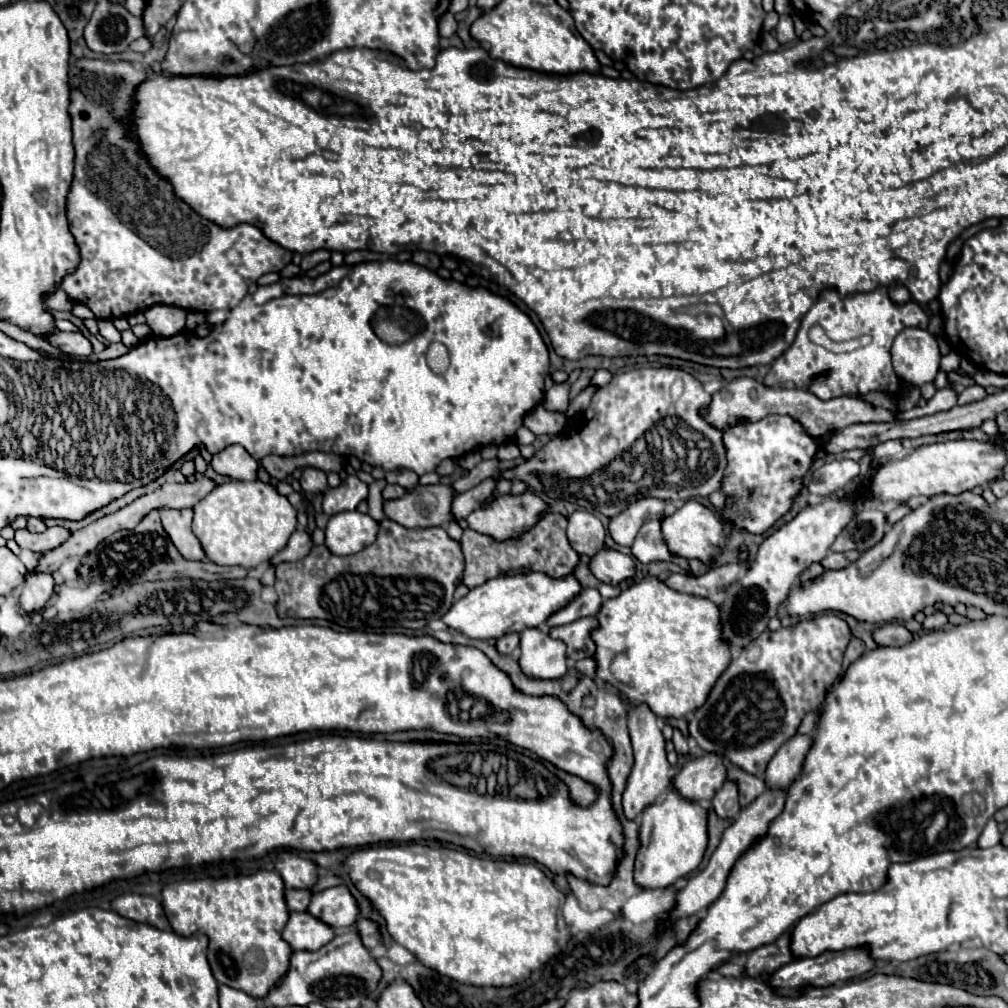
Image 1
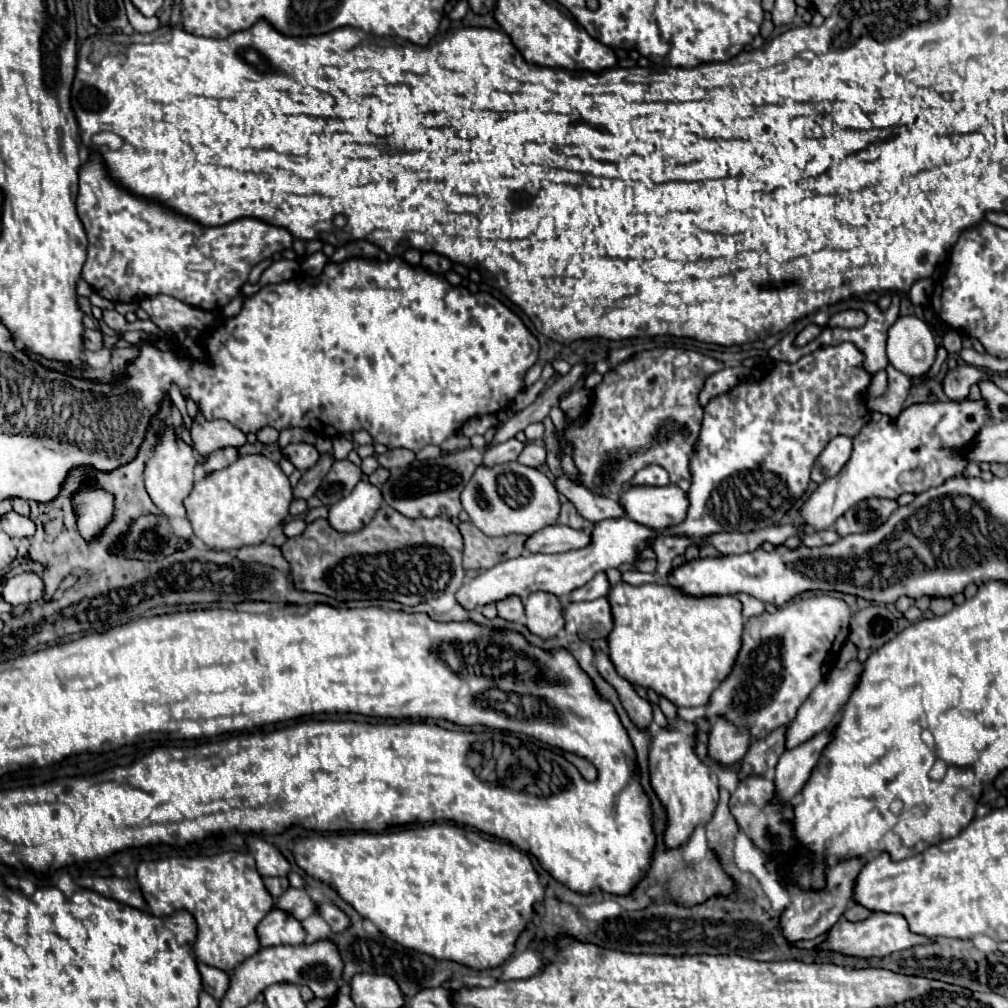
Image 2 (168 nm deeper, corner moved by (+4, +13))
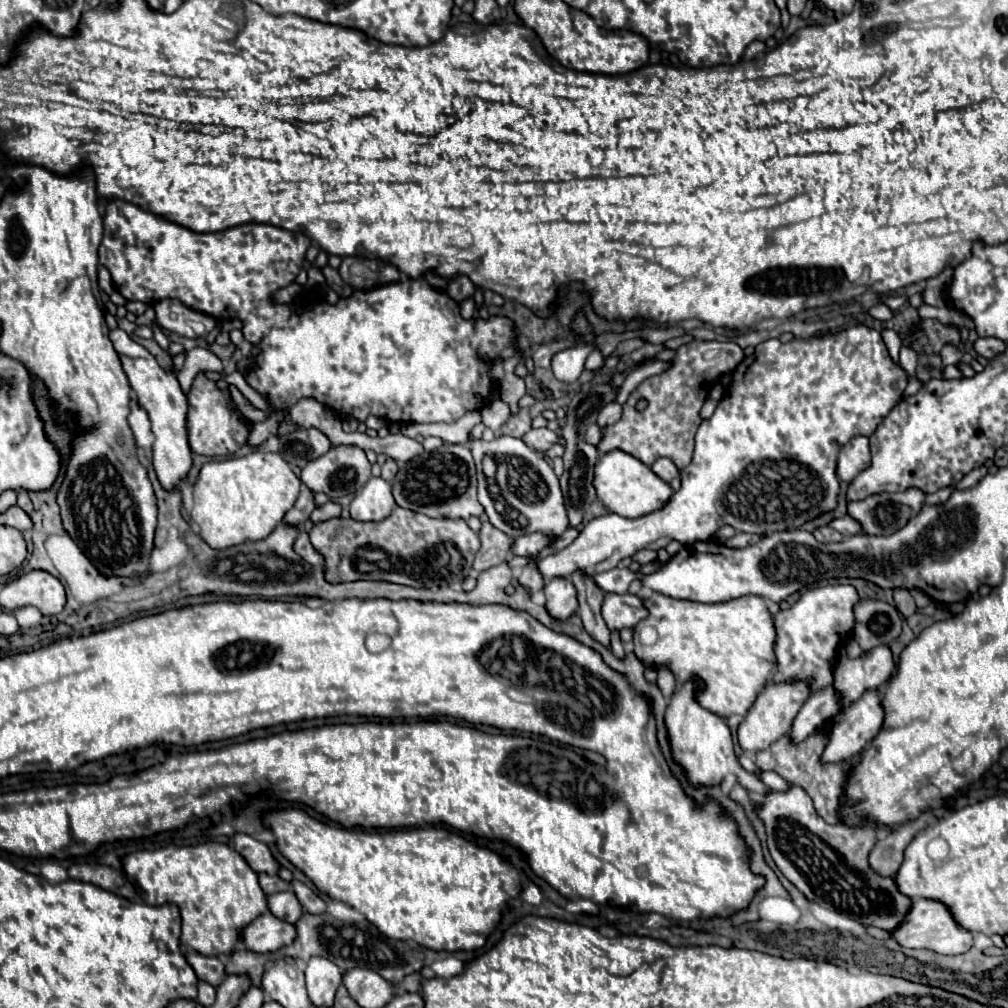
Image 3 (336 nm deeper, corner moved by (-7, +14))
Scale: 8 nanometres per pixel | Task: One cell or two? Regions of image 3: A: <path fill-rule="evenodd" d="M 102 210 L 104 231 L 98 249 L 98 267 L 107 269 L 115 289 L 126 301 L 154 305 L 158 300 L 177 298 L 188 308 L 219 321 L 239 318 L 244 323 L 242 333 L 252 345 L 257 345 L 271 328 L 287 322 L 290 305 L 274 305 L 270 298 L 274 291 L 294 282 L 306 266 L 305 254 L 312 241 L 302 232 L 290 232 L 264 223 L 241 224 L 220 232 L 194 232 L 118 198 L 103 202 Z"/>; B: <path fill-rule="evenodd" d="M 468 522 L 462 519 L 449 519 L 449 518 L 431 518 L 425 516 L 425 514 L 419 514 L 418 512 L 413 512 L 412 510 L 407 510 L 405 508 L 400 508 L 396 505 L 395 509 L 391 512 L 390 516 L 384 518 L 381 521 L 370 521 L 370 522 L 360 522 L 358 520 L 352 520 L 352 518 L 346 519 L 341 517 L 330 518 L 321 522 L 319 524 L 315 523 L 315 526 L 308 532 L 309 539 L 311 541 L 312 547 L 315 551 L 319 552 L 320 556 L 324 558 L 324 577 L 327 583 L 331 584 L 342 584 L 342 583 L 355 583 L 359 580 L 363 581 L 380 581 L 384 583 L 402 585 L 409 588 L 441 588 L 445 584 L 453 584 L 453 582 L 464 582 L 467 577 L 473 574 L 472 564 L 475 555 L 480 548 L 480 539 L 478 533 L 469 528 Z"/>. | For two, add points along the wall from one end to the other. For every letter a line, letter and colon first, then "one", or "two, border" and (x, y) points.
A: one
B: one

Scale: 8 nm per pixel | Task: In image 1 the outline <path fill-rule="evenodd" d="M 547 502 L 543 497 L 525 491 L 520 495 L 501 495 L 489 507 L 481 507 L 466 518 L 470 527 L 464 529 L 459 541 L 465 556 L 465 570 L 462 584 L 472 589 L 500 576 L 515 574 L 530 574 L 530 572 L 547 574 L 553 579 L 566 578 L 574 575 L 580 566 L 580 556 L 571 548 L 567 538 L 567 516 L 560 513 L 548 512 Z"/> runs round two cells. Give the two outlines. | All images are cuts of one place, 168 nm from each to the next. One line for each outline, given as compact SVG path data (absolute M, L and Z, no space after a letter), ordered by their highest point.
M525 491L520 495L501 495L489 507L481 507L466 518L469 528L476 533L488 534L497 541L517 537L529 530L547 511L543 497Z
M548 512L541 514L540 519L529 530L519 536L497 541L488 534L476 533L472 528L464 529L459 541L465 556L465 570L462 584L472 589L500 576L530 574L530 572L547 574L553 579L574 575L580 566L580 556L571 548L567 538L567 516Z

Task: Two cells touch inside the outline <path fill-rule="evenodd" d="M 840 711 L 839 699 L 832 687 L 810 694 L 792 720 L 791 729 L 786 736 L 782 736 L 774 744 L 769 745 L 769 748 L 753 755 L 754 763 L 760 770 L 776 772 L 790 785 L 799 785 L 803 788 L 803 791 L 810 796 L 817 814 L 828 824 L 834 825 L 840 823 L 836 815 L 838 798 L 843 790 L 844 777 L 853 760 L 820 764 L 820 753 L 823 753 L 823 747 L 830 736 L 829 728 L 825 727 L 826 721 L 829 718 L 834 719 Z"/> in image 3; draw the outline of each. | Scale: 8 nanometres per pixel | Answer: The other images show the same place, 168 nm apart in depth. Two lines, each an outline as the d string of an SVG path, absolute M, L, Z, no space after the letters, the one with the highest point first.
M832 687L810 694L792 720L791 729L786 736L791 744L799 744L814 734L817 729L825 728L826 721L829 718L834 719L840 711L839 699Z
M827 727L817 729L814 734L799 744L791 744L788 736L782 736L774 744L769 745L769 748L757 752L753 757L754 763L760 770L776 772L790 785L799 785L800 788L803 788L803 791L810 796L817 814L828 824L835 825L840 823L836 815L838 798L843 790L844 777L846 777L853 760L846 760L843 763L820 764L820 753L823 753L828 736L830 736L830 731Z

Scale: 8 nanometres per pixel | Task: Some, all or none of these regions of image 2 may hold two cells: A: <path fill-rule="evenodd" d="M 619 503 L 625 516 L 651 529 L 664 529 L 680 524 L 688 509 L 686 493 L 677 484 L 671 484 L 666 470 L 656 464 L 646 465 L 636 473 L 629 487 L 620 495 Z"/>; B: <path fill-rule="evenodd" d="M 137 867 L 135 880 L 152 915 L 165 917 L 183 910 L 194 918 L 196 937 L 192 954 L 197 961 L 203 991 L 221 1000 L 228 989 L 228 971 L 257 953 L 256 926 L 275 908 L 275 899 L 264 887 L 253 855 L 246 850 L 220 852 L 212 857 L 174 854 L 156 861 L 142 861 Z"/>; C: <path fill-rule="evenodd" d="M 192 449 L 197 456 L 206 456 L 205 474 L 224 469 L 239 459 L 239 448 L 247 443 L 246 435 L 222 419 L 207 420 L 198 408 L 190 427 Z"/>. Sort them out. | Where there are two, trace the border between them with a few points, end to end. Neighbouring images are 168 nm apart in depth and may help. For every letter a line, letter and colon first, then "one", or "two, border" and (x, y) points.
A: two, border (630, 484), (651, 484), (657, 486), (671, 484)
B: two, border (197, 961), (201, 960), (206, 964), (227, 971)
C: two, border (238, 448), (232, 445), (217, 448), (206, 456)

